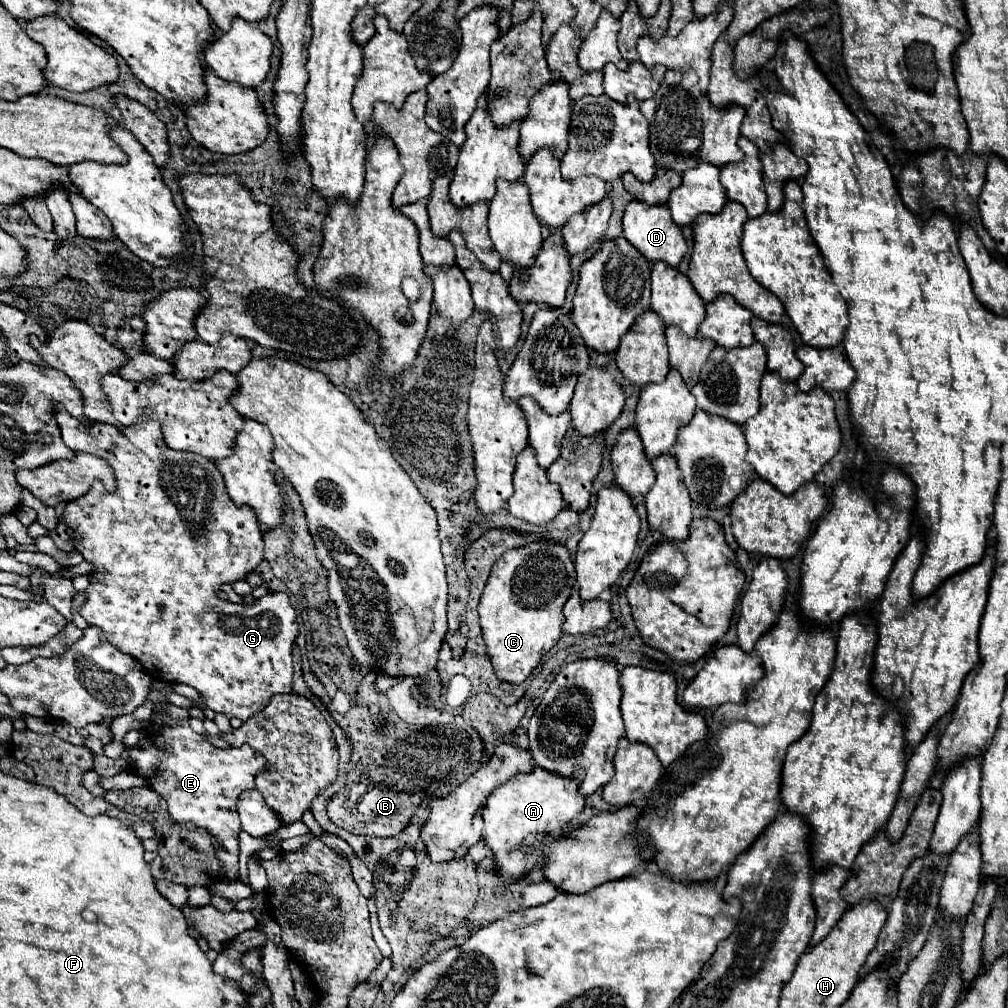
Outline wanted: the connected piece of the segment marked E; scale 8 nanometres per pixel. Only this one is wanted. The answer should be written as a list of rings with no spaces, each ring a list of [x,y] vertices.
[[[163,717],[163,725],[155,733],[143,729],[143,737],[139,745],[129,751],[129,759],[135,763],[137,775],[141,775],[147,785],[167,801],[169,815],[175,821],[195,823],[211,831],[217,855],[223,863],[223,875],[227,879],[237,879],[237,835],[241,831],[241,823],[237,821],[239,815],[235,803],[243,791],[255,787],[255,775],[267,767],[263,755],[251,747],[219,749],[195,733],[187,721],[173,723],[169,717]]]

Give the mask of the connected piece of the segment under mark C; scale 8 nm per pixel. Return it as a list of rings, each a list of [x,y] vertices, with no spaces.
[[[555,539],[507,551],[507,555],[495,563],[477,611],[487,655],[499,679],[513,685],[523,683],[539,665],[541,657],[559,641],[563,605],[571,595],[573,583],[575,567],[567,549]]]

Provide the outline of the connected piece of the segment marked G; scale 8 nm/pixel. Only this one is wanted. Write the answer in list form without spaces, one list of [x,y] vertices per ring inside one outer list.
[[[55,403],[55,419],[65,445],[73,451],[89,451],[105,459],[113,467],[117,481],[115,491],[107,491],[101,481],[95,481],[85,497],[67,505],[61,519],[77,535],[77,551],[95,563],[91,585],[85,591],[87,603],[79,611],[81,617],[89,625],[101,627],[111,645],[133,655],[155,679],[195,687],[215,713],[245,721],[259,713],[271,695],[291,691],[291,647],[297,637],[297,617],[247,615],[245,611],[263,611],[263,607],[267,611],[283,611],[283,607],[271,607],[271,593],[247,607],[235,605],[217,599],[219,587],[211,587],[211,579],[215,579],[215,585],[243,579],[263,559],[263,537],[261,529],[257,529],[255,511],[251,507],[237,507],[229,499],[215,463],[195,453],[169,449],[163,443],[159,421],[153,419],[119,431],[115,425],[105,423],[85,425],[69,415],[61,403]]]

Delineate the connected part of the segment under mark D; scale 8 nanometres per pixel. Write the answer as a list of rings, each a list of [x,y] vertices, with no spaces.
[[[631,201],[623,215],[623,237],[645,257],[649,263],[663,261],[669,267],[677,267],[687,253],[687,243],[681,233],[681,227],[675,225],[667,207],[647,207],[645,203]]]

